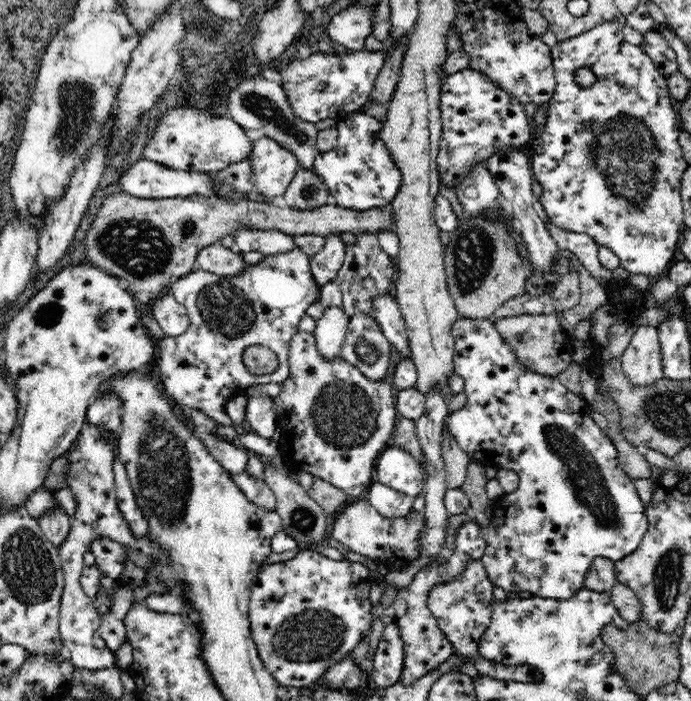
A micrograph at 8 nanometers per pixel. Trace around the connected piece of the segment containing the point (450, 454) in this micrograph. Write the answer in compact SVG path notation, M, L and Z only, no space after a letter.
M446 429L441 446L448 489L461 489L467 476L468 464L472 460L464 450L460 449L454 437Z

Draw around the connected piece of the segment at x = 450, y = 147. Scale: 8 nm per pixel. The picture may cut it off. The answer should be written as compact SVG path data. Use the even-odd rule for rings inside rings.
M470 68L447 76L440 93L442 132L437 154L439 177L446 188L456 188L456 182L462 182L478 162L484 163L502 146L524 148L530 140L530 120L524 105L512 100L512 95L488 76Z

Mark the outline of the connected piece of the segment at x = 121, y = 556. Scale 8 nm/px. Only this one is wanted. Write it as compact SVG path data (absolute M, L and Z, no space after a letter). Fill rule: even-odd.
M98 539L92 542L89 550L96 557L95 565L103 574L112 579L121 579L120 574L129 562L126 545L110 539Z

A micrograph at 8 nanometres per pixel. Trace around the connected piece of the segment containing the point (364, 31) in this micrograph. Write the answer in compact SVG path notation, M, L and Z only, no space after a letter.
M346 8L332 18L325 32L350 51L366 48L366 38L372 35L373 10Z

